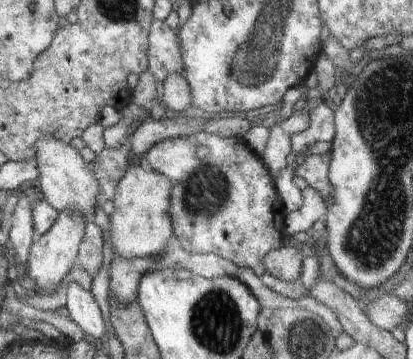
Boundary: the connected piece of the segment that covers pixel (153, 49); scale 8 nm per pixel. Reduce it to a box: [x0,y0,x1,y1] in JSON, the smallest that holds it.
[148,20,184,86]

